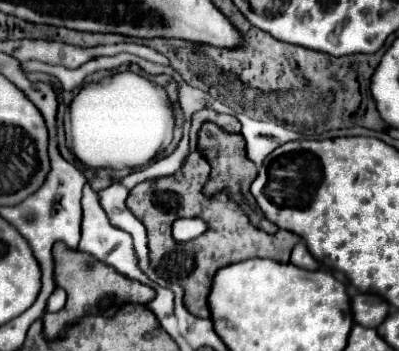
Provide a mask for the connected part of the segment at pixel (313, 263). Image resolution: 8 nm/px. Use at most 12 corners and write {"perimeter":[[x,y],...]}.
{"perimeter":[[299,241],[293,247],[291,263],[301,269],[319,269],[319,261]]}

